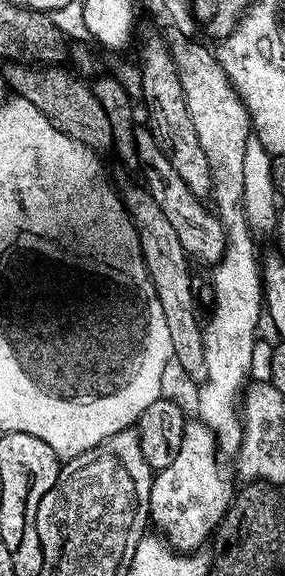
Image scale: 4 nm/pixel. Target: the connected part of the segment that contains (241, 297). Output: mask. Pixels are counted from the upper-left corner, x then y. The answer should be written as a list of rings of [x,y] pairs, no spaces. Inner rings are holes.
[[[175,26],[169,29],[166,39],[176,59],[182,90],[186,94],[186,107],[190,109],[190,118],[194,118],[194,130],[198,133],[198,142],[202,142],[206,162],[210,162],[210,200],[228,233],[224,257],[210,272],[215,299],[210,308],[212,317],[203,325],[206,378],[199,385],[199,419],[224,441],[231,438],[232,432],[239,433],[242,428],[238,409],[250,380],[248,371],[252,368],[252,355],[256,352],[256,327],[260,324],[260,316],[262,320],[262,305],[265,303],[262,264],[259,259],[256,261],[256,244],[252,241],[254,233],[244,217],[242,194],[242,158],[246,154],[246,142],[253,139],[254,129],[252,116],[234,90],[226,70],[222,70],[217,53],[213,49],[211,52],[202,41],[195,40],[195,35]]]

